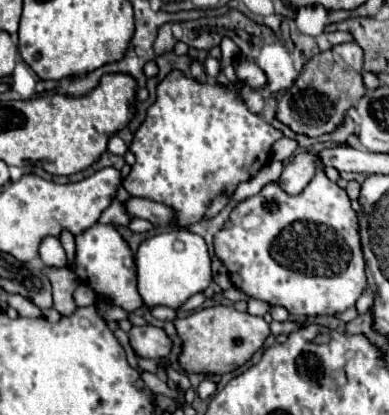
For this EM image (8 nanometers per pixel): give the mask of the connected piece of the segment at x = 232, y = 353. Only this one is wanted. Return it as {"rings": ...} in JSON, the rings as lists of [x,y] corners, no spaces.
{"rings":[[[213,305],[185,319],[175,319],[175,329],[183,341],[183,353],[179,363],[189,373],[231,373],[251,359],[251,355],[263,347],[265,339],[271,335],[269,325],[263,317],[253,317],[241,313],[231,305]]]}

